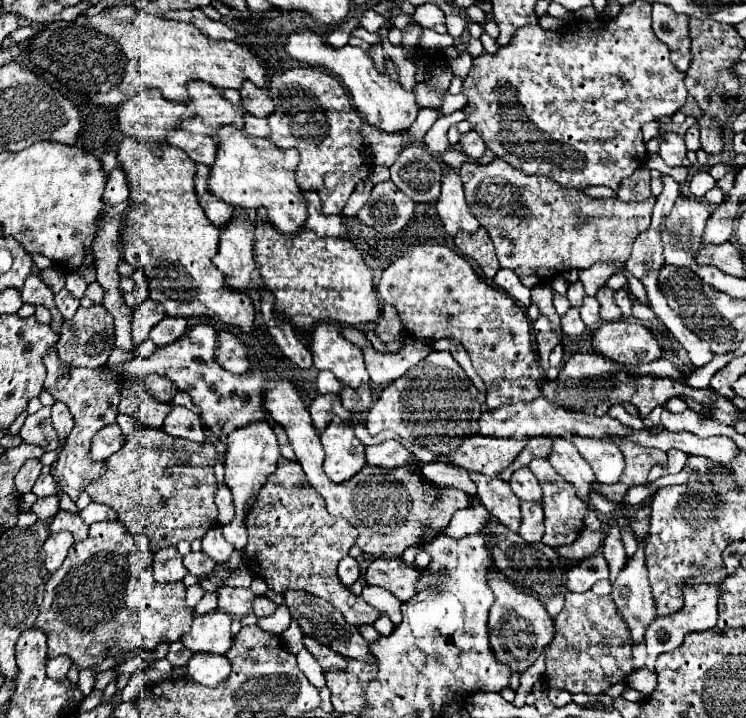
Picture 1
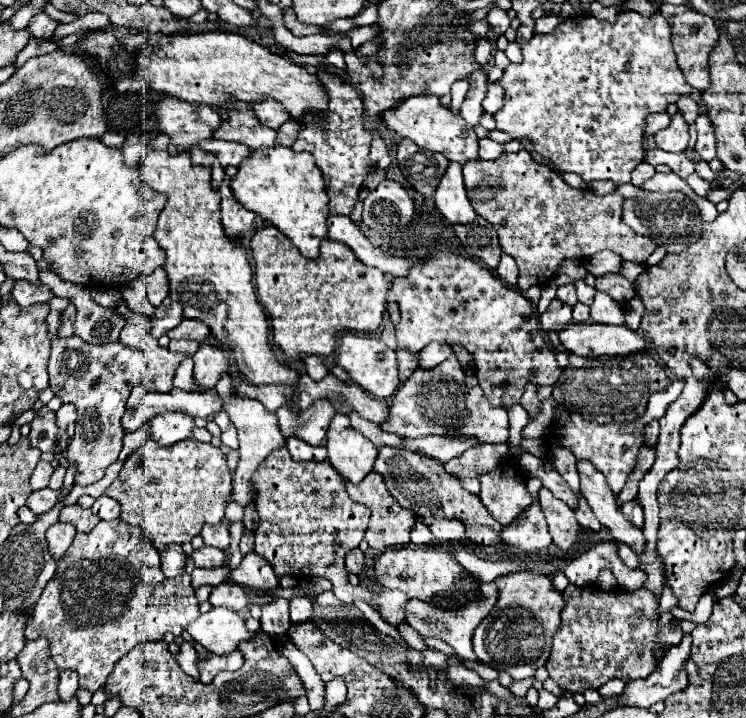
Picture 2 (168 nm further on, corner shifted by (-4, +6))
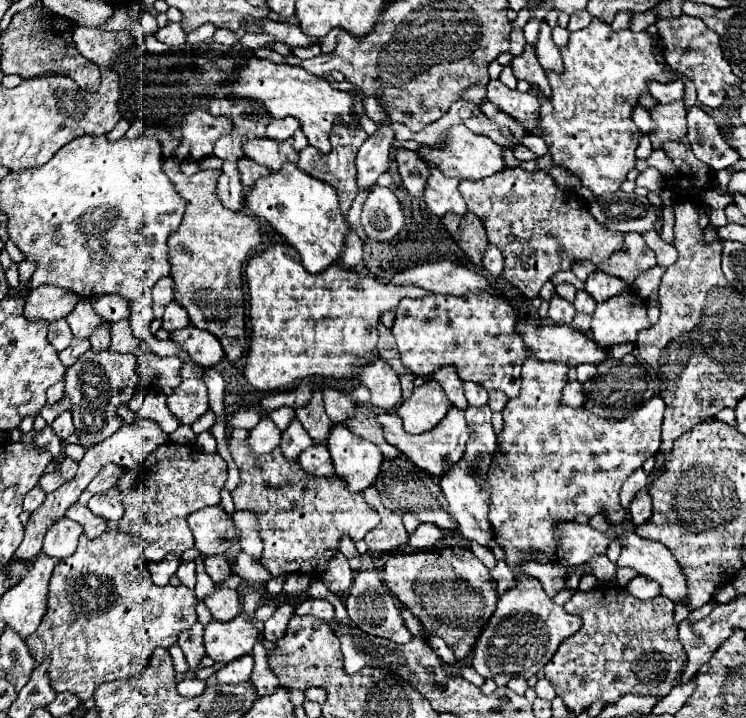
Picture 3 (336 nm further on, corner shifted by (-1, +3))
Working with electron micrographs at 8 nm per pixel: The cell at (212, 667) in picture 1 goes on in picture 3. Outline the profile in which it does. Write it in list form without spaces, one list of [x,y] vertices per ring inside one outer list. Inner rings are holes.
[[[243,655],[231,663],[227,663],[223,669],[215,673],[217,683],[241,683],[251,677],[253,671],[253,655]]]

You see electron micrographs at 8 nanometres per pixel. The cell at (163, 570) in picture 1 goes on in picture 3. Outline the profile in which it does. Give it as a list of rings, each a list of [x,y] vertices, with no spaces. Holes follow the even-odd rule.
[[[167,555],[165,559],[157,561],[157,563],[149,563],[149,573],[155,585],[167,585],[171,575],[175,575],[179,567],[179,557],[175,555]]]

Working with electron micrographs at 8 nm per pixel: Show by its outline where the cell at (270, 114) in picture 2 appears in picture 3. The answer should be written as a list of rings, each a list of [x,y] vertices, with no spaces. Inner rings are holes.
[[[285,117],[285,119],[279,119],[279,121],[271,121],[267,125],[267,137],[271,139],[289,139],[293,137],[293,133],[299,129],[299,121],[297,119],[291,119],[291,117]]]

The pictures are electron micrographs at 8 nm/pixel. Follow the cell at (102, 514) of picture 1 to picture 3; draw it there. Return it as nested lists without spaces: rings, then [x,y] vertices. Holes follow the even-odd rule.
[[[109,489],[109,491],[103,491],[103,493],[97,493],[91,497],[91,501],[87,503],[87,507],[103,517],[107,523],[117,523],[121,517],[123,517],[123,495],[117,491],[117,489]]]

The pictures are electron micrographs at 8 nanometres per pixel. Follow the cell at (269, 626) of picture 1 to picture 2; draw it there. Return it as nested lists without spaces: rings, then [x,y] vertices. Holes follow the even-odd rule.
[[[300,596],[300,598],[292,598],[290,600],[290,616],[292,616],[292,622],[306,622],[310,616],[312,616],[312,600],[306,598],[306,596]]]

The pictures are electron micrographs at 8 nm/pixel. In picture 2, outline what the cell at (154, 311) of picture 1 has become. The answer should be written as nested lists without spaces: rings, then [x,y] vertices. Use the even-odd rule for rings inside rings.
[[[166,298],[158,308],[156,308],[156,316],[152,318],[154,326],[152,326],[152,336],[160,338],[162,334],[166,334],[170,328],[176,328],[182,322],[182,304]]]

